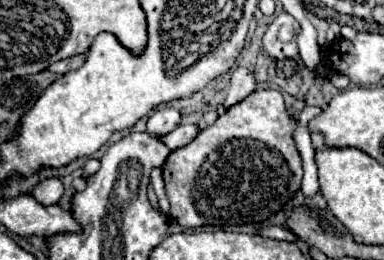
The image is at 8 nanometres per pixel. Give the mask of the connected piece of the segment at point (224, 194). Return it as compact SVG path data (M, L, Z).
M254 90L248 98L228 108L210 128L202 130L186 148L174 150L162 166L170 212L184 228L200 226L242 226L262 224L272 214L282 212L284 202L294 198L302 186L302 158L294 144L298 122L286 112L278 90Z

